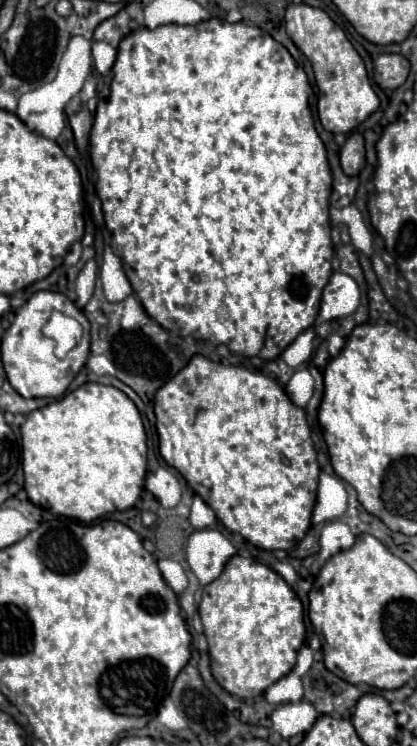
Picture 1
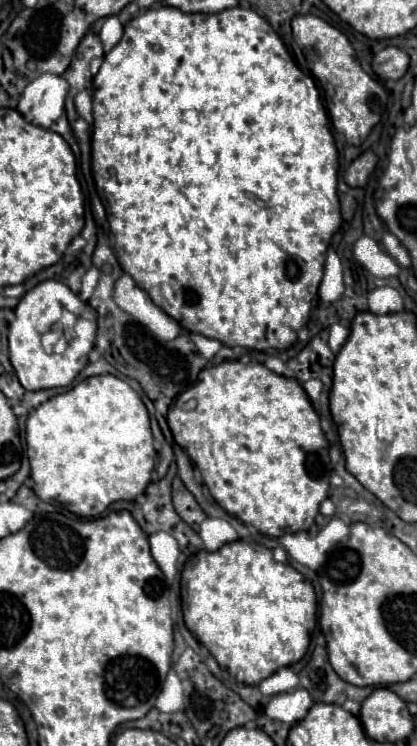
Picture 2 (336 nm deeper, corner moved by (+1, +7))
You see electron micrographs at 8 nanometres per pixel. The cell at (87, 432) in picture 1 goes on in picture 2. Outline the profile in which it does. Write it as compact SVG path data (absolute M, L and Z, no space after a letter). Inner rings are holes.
M111 374L91 376L71 390L43 402L29 414L25 432L35 494L45 502L63 504L81 518L95 518L117 500L135 500L147 488L157 460L145 404L127 382Z

